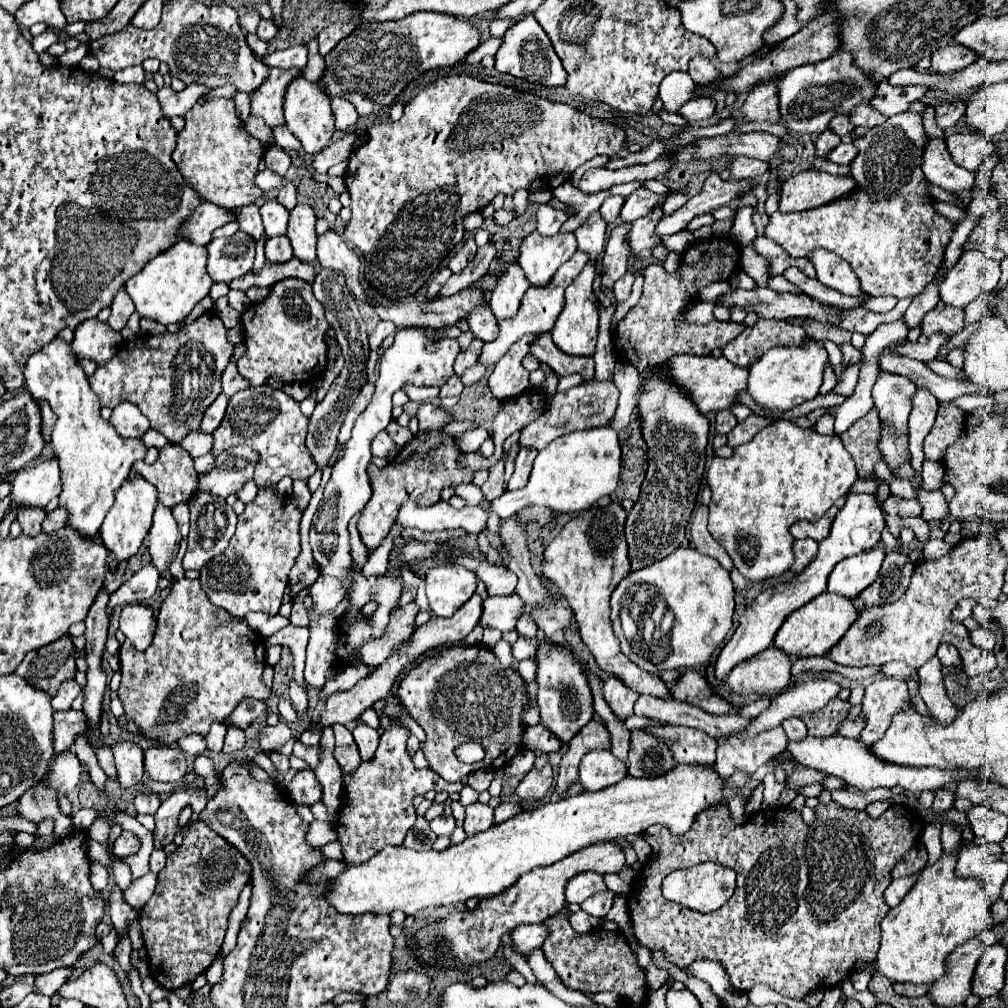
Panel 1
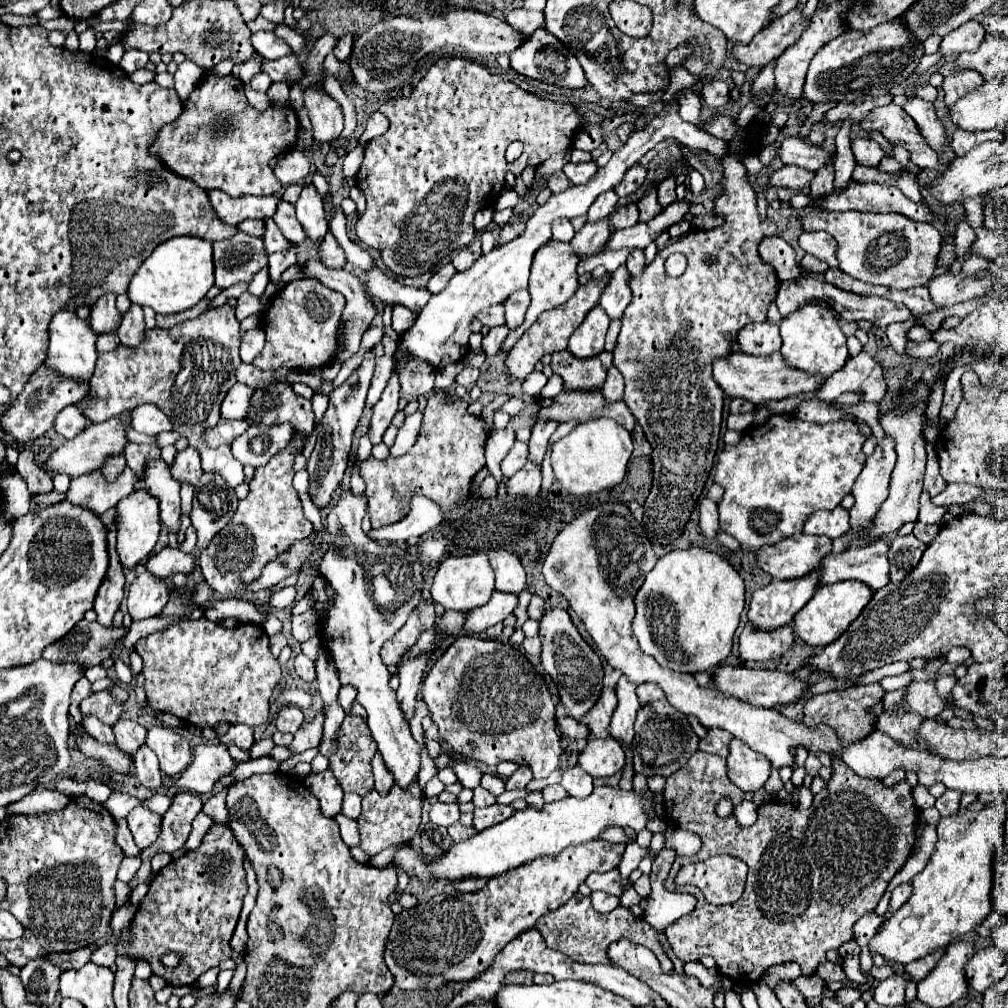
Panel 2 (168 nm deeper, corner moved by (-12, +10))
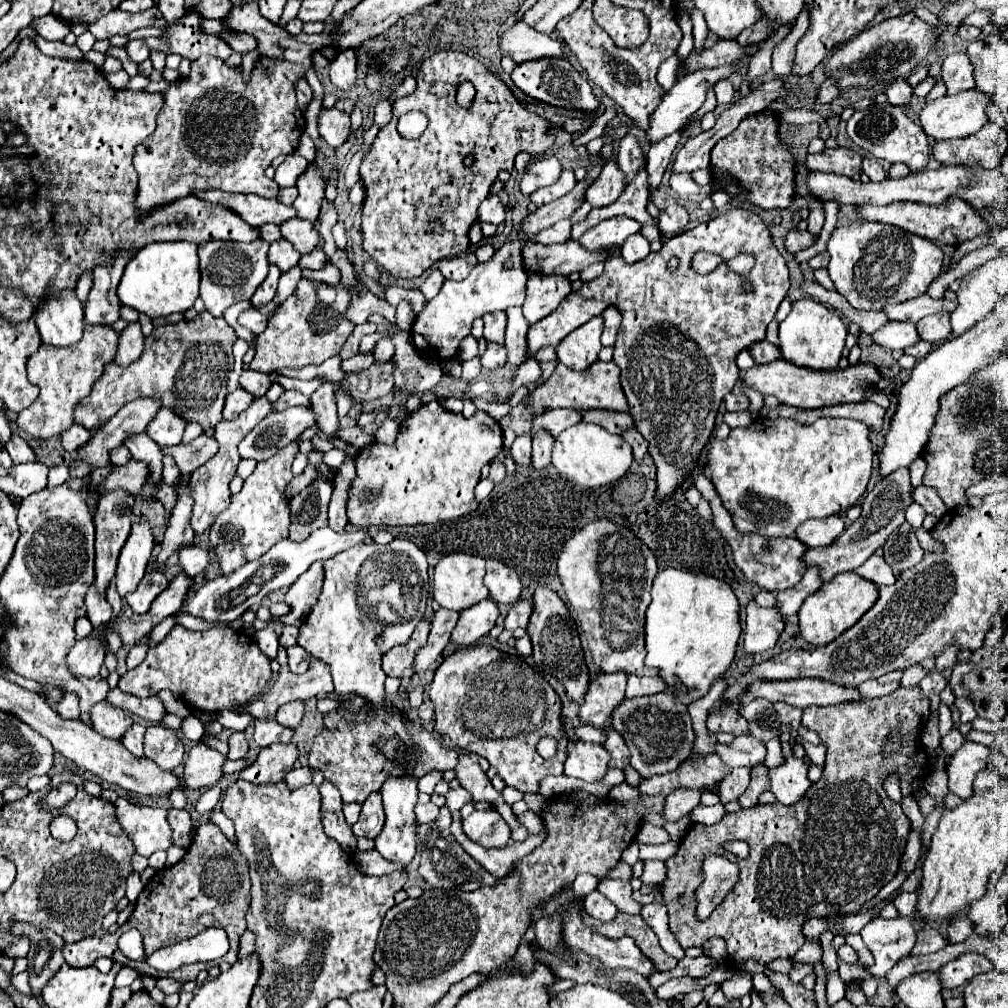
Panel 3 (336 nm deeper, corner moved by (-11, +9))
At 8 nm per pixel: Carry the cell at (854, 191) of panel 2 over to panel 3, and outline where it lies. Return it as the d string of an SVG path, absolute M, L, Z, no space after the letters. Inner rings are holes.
M959 197L949 199L941 205L923 205L923 203L889 203L889 205L857 205L855 207L861 219L869 219L869 221L879 221L879 223L889 223L889 225L897 225L905 231L911 231L919 237L927 237L935 243L943 243L943 245L961 245L963 241L981 235L989 229L989 225L985 223L985 219L981 219L977 215L975 209L971 209L971 205Z

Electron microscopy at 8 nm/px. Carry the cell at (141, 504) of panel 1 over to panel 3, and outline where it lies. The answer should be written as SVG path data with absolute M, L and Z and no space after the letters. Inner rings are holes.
M141 517L137 523L133 523L131 535L123 545L123 551L117 563L115 581L117 581L117 593L121 597L135 591L135 587L143 579L153 545L155 545L155 537L153 537L151 525L145 517Z

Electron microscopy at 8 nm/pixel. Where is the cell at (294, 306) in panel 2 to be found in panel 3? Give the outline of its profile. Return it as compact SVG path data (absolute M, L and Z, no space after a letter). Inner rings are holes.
M301 279L295 293L277 307L275 315L271 315L267 323L267 329L257 337L257 351L249 367L261 373L271 373L283 367L301 369L307 365L319 365L325 359L339 355L345 339L355 327L343 317L349 301L351 297L343 285L325 285Z

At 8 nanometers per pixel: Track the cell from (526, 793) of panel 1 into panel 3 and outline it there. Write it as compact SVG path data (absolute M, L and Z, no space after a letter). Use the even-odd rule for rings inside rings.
M471 645L465 649L457 649L449 657L445 657L443 663L437 667L433 683L429 687L429 699L435 705L435 731L441 737L449 739L453 747L457 745L463 751L485 757L505 779L507 785L523 793L537 793L539 781L545 775L563 773L563 759L567 757L565 755L567 735L561 729L559 719L561 699L553 691L553 687L537 671L533 671L521 657L507 655L491 645ZM541 737L557 739L557 753L551 759L543 759L537 753L537 743L541 741Z

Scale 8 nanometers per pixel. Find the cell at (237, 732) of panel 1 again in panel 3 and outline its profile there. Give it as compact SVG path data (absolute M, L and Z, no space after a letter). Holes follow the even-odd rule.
M233 731L233 735L229 737L229 759L243 759L249 751L249 745L247 745L247 739L245 739L245 733L243 731Z

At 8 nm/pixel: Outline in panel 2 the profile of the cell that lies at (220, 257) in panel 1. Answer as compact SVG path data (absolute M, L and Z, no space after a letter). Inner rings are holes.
M238 232L230 240L214 242L214 284L226 290L234 284L250 284L254 274L268 264L268 252L260 238Z

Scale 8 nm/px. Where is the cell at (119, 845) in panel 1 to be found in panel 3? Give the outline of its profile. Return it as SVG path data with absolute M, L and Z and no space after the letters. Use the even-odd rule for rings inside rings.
M123 797L115 801L115 807L117 821L133 841L139 855L149 857L151 853L167 849L171 845L171 829L165 809L133 805Z

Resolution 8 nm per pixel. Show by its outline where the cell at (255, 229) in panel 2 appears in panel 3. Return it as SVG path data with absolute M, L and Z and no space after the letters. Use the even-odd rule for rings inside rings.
M265 223L263 227L259 227L259 237L263 237L265 241L277 241L277 239L281 239L281 233L279 233L277 225Z

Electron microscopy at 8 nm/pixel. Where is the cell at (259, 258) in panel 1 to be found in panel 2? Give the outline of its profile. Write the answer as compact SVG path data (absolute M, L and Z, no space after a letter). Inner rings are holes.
M266 266L254 276L248 285L248 291L256 297L261 297L268 283L268 266Z

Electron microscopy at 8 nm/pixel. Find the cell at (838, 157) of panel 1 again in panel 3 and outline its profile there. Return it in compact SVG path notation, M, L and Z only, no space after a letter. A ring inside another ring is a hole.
M863 157L863 173L869 175L871 181L883 181L885 179L883 165L873 157Z

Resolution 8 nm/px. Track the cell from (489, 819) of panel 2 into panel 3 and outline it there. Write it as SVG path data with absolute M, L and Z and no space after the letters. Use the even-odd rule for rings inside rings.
M473 811L463 819L463 831L483 847L505 847L511 829L497 811Z

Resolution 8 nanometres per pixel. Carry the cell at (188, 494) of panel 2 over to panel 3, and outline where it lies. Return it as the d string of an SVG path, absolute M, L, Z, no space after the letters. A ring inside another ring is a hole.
M163 455L163 481L165 481L167 485L175 487L179 475L181 475L181 471L179 471L175 459L173 459L171 455Z

